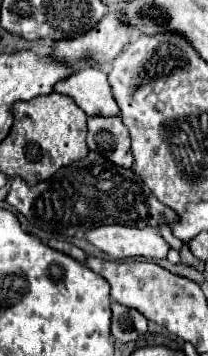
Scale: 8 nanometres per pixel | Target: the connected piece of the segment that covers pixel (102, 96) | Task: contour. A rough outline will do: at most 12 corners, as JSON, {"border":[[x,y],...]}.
{"border":[[85,67],[55,83],[87,115],[119,115],[107,73]]}

